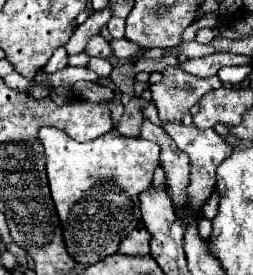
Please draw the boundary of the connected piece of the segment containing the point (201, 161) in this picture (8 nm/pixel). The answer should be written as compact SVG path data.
M156 119L156 125L162 125L168 131L168 135L176 141L178 149L182 149L192 161L192 173L190 173L190 185L188 185L188 205L190 205L192 213L198 215L202 205L208 201L208 197L216 185L218 163L222 163L234 147L230 147L230 143L226 143L226 139L220 137L214 129L202 131L198 127L186 127L184 123L160 123L160 119Z

